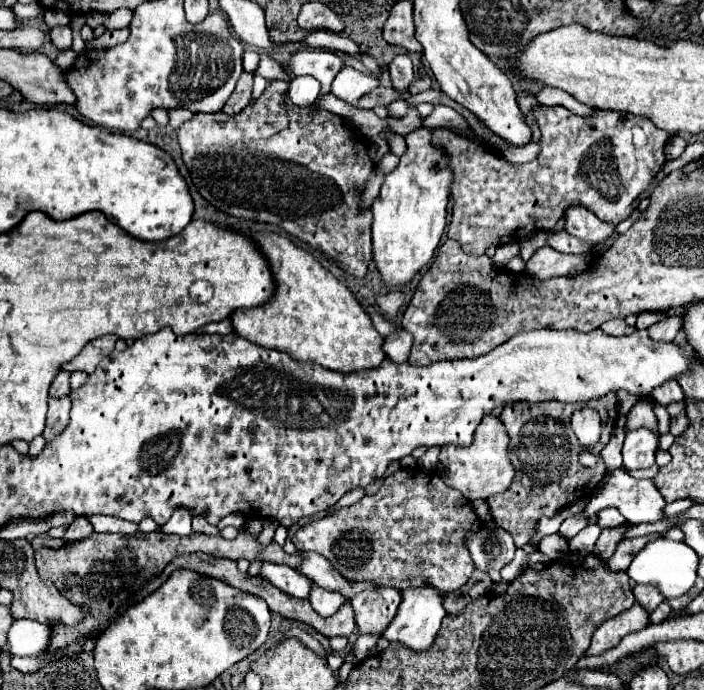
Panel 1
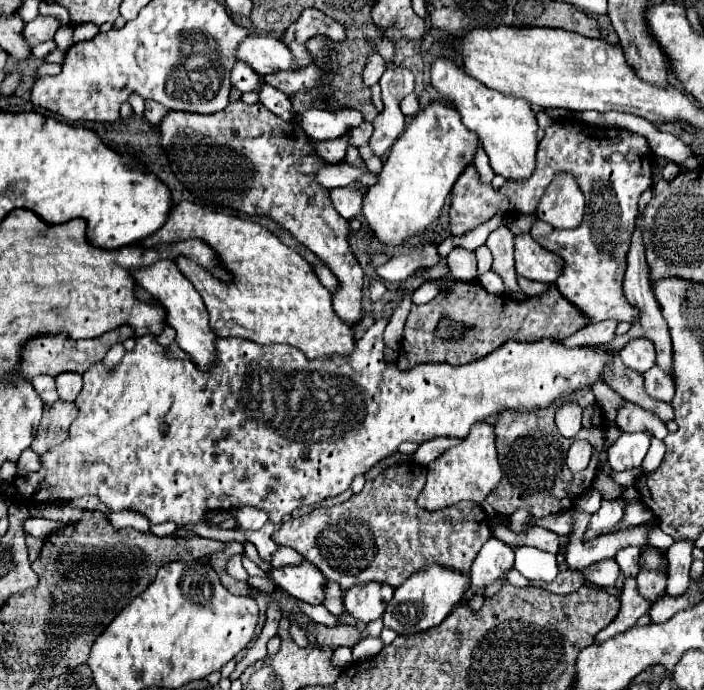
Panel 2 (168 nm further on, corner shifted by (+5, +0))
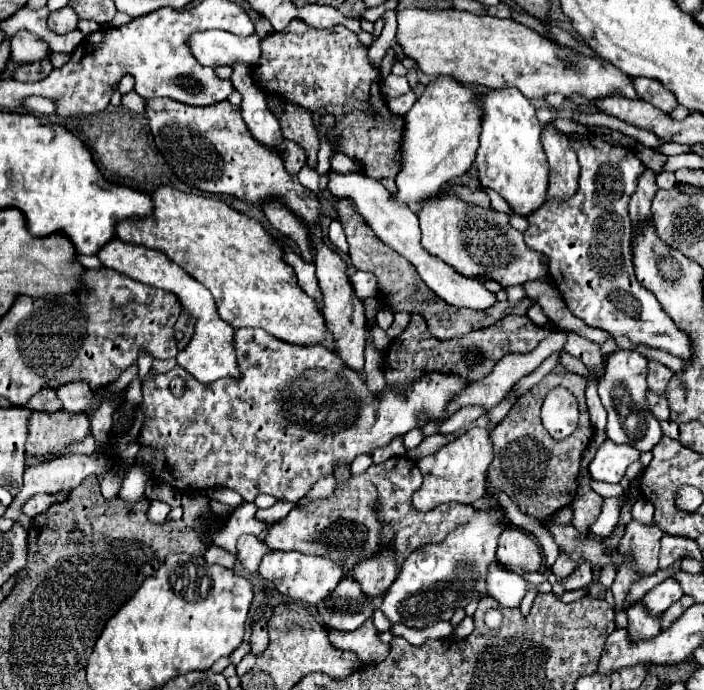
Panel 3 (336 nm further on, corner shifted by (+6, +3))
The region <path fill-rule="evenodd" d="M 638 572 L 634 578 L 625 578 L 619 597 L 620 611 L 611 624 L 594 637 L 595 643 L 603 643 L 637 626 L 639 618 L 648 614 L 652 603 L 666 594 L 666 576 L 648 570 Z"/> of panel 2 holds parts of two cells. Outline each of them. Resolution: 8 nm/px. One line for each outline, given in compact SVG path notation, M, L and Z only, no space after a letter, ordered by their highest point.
M640 570L634 579L640 596L647 601L655 603L656 599L666 594L666 576L658 576L654 571Z
M633 577L625 578L622 593L619 597L620 611L611 624L603 628L594 637L595 643L603 643L616 635L625 633L631 627L637 626L639 618L648 614L651 602L640 596L637 590L637 582Z

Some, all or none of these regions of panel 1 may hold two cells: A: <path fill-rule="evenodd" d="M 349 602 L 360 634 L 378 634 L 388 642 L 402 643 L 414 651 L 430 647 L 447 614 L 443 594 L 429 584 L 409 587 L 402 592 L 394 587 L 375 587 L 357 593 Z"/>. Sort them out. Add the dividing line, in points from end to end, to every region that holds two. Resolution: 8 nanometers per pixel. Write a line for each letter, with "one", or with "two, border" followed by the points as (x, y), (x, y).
A: two, border (401, 592), (395, 614), (381, 632), (382, 635)

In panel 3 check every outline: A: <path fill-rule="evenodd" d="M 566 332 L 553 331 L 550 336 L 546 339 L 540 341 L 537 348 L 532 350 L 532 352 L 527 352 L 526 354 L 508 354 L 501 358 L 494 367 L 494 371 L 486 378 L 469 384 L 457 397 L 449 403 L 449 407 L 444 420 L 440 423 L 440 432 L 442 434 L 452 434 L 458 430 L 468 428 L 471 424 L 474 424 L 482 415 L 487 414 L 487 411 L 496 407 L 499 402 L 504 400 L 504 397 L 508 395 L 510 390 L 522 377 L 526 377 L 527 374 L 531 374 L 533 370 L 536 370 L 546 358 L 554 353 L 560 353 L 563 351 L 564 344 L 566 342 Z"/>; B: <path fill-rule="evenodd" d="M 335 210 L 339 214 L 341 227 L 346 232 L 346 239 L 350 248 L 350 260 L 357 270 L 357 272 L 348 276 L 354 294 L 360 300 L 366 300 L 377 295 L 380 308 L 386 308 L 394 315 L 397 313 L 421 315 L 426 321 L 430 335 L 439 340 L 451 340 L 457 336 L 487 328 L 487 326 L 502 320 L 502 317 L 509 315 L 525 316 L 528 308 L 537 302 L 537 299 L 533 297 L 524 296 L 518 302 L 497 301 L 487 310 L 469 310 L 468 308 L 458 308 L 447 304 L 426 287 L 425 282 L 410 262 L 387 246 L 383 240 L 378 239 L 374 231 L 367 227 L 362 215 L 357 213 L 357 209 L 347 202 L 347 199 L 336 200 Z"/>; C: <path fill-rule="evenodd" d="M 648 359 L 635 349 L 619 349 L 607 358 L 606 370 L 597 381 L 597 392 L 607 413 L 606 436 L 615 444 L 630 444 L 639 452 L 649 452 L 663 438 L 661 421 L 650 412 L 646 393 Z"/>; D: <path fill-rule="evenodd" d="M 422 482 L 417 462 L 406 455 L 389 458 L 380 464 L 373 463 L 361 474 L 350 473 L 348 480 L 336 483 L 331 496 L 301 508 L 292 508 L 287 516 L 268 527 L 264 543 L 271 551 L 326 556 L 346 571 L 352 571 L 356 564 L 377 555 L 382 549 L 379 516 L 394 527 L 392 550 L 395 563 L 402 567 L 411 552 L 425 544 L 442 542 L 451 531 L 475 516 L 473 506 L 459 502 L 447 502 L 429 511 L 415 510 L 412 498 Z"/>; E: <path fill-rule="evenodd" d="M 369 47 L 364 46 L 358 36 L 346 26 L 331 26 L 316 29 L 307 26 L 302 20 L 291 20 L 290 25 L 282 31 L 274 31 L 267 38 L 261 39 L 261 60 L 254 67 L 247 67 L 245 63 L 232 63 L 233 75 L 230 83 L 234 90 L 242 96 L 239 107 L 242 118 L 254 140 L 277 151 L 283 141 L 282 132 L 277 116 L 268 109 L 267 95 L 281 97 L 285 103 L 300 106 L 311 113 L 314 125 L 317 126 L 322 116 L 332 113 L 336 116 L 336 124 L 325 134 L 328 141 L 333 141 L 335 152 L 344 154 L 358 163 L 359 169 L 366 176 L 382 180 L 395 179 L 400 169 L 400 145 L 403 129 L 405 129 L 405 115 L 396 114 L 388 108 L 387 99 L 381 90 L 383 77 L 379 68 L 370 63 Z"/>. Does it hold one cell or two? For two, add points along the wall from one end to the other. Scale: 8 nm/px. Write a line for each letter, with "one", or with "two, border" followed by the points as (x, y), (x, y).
A: two, border (487, 410), (483, 406), (475, 404), (463, 405), (444, 419)
B: two, border (357, 270), (368, 271), (374, 277), (377, 294)
C: one
D: one
E: two, border (251, 67), (253, 83), (266, 95)

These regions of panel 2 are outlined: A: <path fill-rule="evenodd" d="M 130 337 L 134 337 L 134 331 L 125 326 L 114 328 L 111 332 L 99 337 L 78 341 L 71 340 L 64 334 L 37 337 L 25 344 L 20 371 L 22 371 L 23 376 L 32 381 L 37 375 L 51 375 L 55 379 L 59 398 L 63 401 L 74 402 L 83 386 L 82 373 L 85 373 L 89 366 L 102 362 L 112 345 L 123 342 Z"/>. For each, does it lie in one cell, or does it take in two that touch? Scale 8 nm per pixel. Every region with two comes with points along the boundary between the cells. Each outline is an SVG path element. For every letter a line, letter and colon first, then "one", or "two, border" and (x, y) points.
A: two, border (81, 374), (65, 371), (59, 373), (54, 378)

